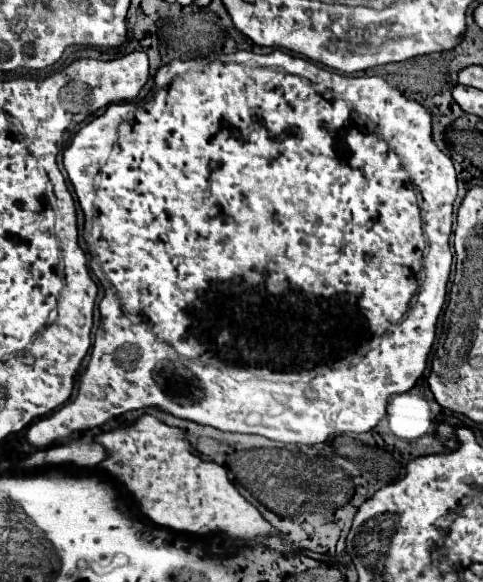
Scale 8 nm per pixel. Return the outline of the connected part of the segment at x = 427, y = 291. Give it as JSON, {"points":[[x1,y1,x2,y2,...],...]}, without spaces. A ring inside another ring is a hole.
{"points":[[238,51,238,53,232,53,232,55,212,55,212,57,204,57,204,59,170,61,164,67,158,69,158,73,154,77,152,91,144,99,128,101,128,103,114,103,102,115,98,115,96,119,86,123,74,135,72,143,66,147,62,163,64,163,64,169,68,173,68,179,70,179,70,183,74,187,74,193,78,197,78,203,80,203,80,207,84,211,85,223,82,236,91,255,89,266,104,289,104,297,102,297,99,303,102,321,100,321,100,331,94,337,88,369,80,377,80,389,78,389,76,399,72,403,64,403,58,411,54,411,52,415,48,415,48,417,44,417,44,419,40,419,40,421,36,421,36,423,32,423,28,427,28,441,34,447,46,447,46,445,50,445,54,441,62,441,62,439,70,437,74,431,86,431,86,429,98,427,98,425,106,423,108,419,118,417,118,415,122,415,126,411,148,409,148,407,156,407,156,409,160,409,164,413,170,413,174,417,180,417,180,419,186,419,186,421,194,421,194,423,200,423,200,425,208,425,208,427,214,427,218,431,254,433,254,435,264,435,268,439,286,441,286,443,316,445,316,443,324,443,326,439,342,435,342,433,366,433,366,431,374,429,376,423,386,415,386,401,388,401,388,397,392,393,406,393,406,391,410,391,416,385,418,377,422,375,422,371,426,367,426,357,428,357,430,347,432,347,434,337,436,337,436,321,438,321,438,315,440,315,440,311,444,307,446,283,448,283,450,267,452,267,454,261,450,245,448,245,448,237,453,232,453,203,458,192,457,173,454,165,452,165,452,159,444,151,440,151,436,147,436,143,432,141,432,115,430,115,430,111,426,107,422,107,420,103,416,103,416,101,408,101,394,85,386,83,382,77,348,77,348,75,338,75,338,73,332,73,332,71,328,71,328,69,308,61,308,59,302,59,298,55,290,55,290,53,284,53,284,51,274,51,274,53,268,53,268,55,256,55,256,53,250,53,250,51],[176,345,186,345,184,353,180,353,176,349],[238,355,248,355,248,359,252,361,252,366,238,364],[308,359,316,359,316,363,322,363,322,365,299,371,288,370,288,374,285,370,277,370,278,361,280,361,282,369,288,369,286,365,290,365,292,361,304,361,306,367,308,367]]}

